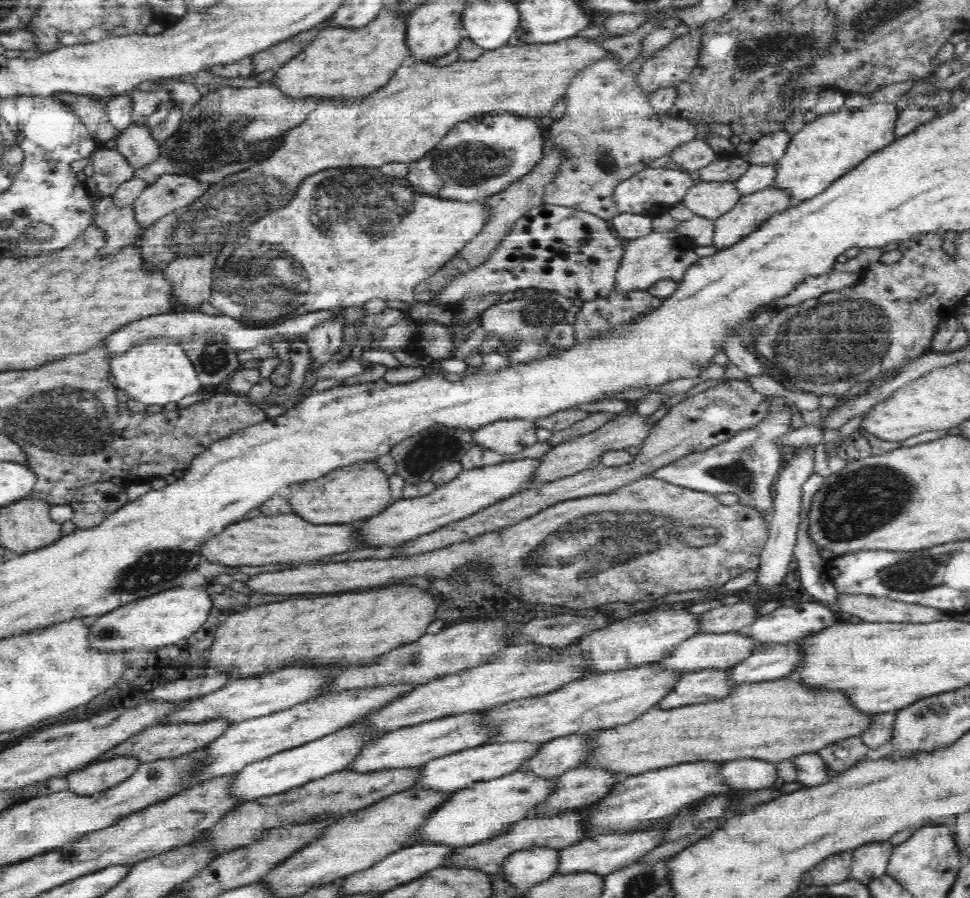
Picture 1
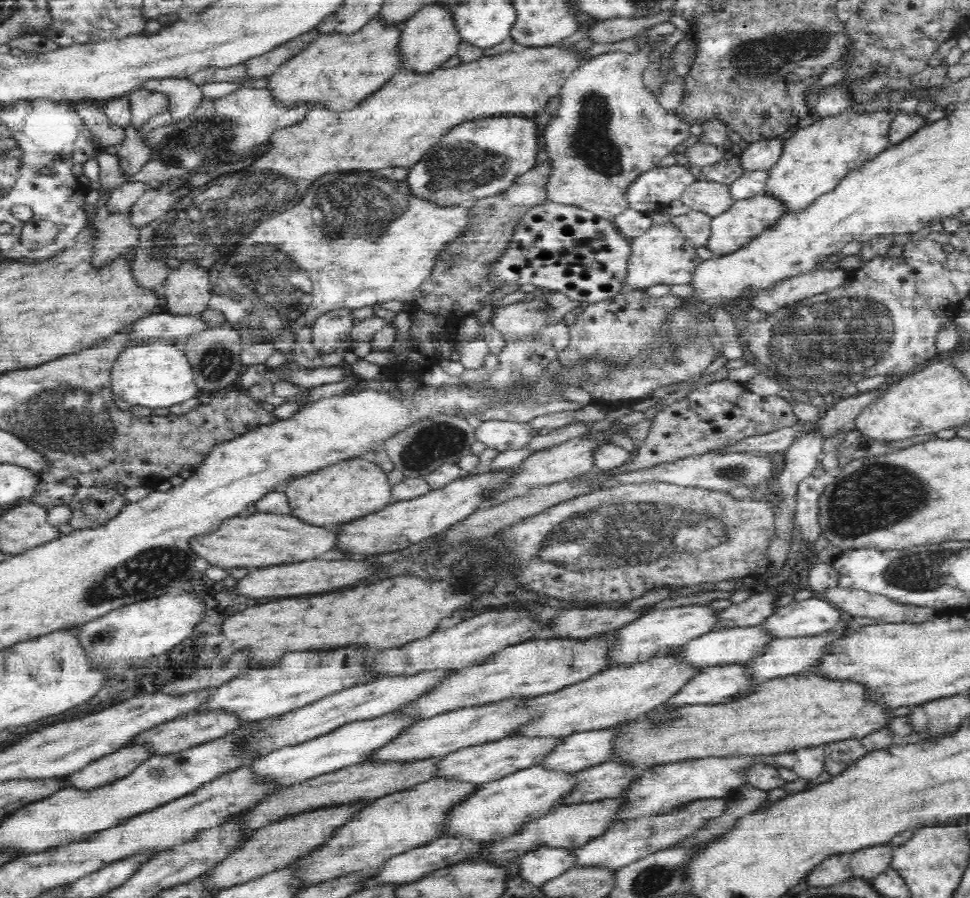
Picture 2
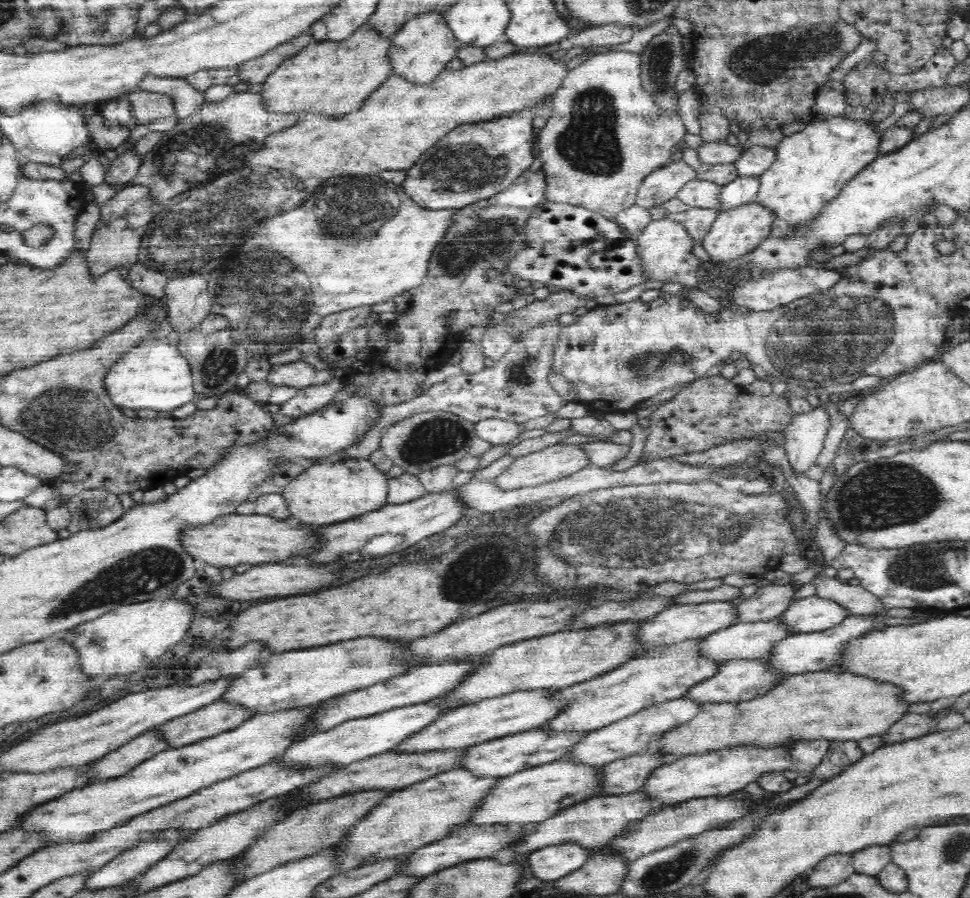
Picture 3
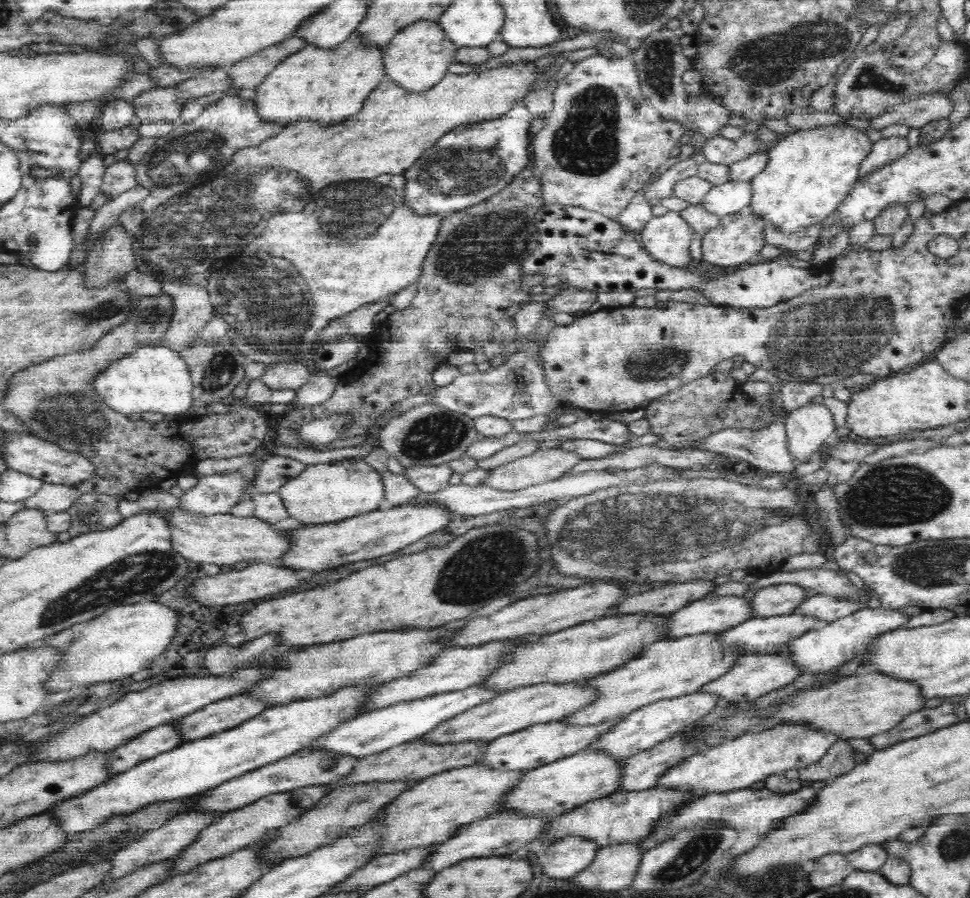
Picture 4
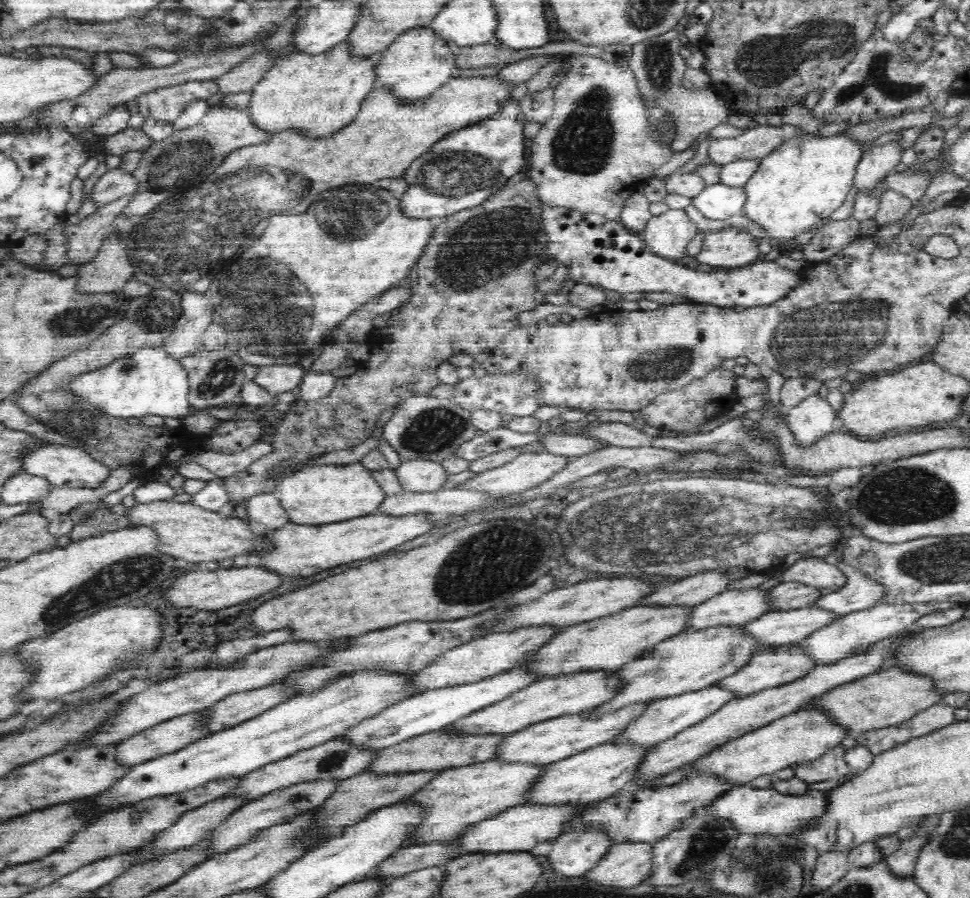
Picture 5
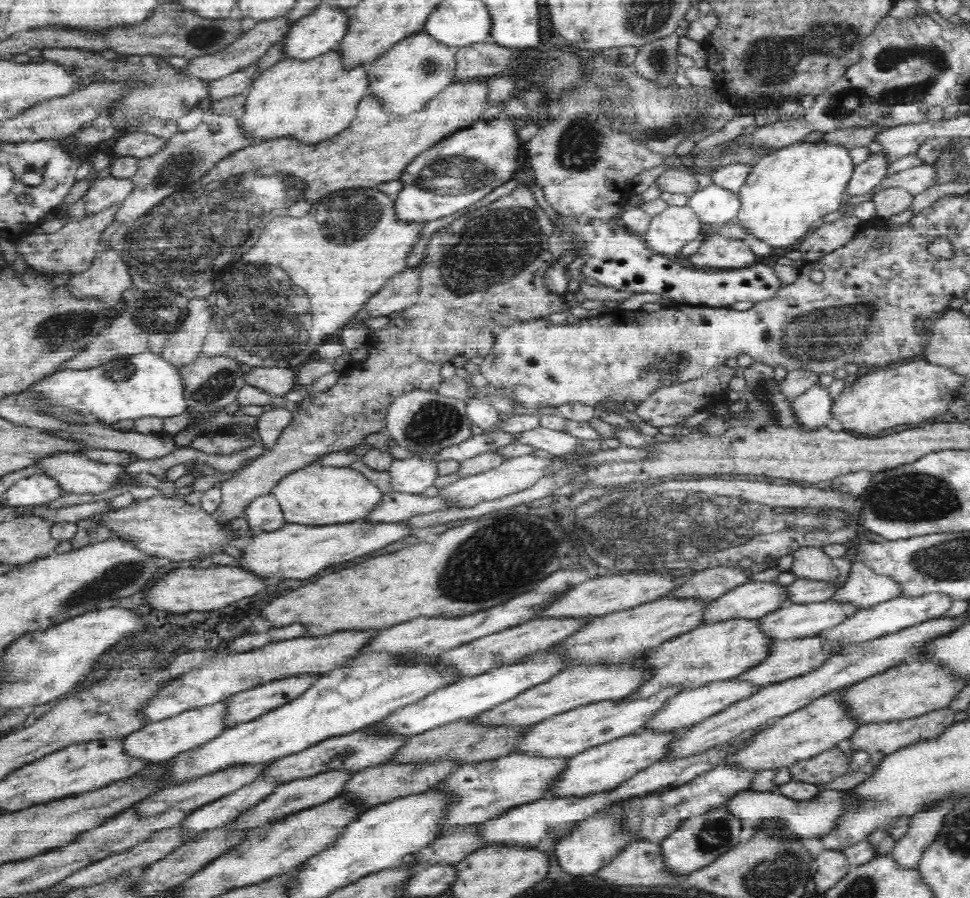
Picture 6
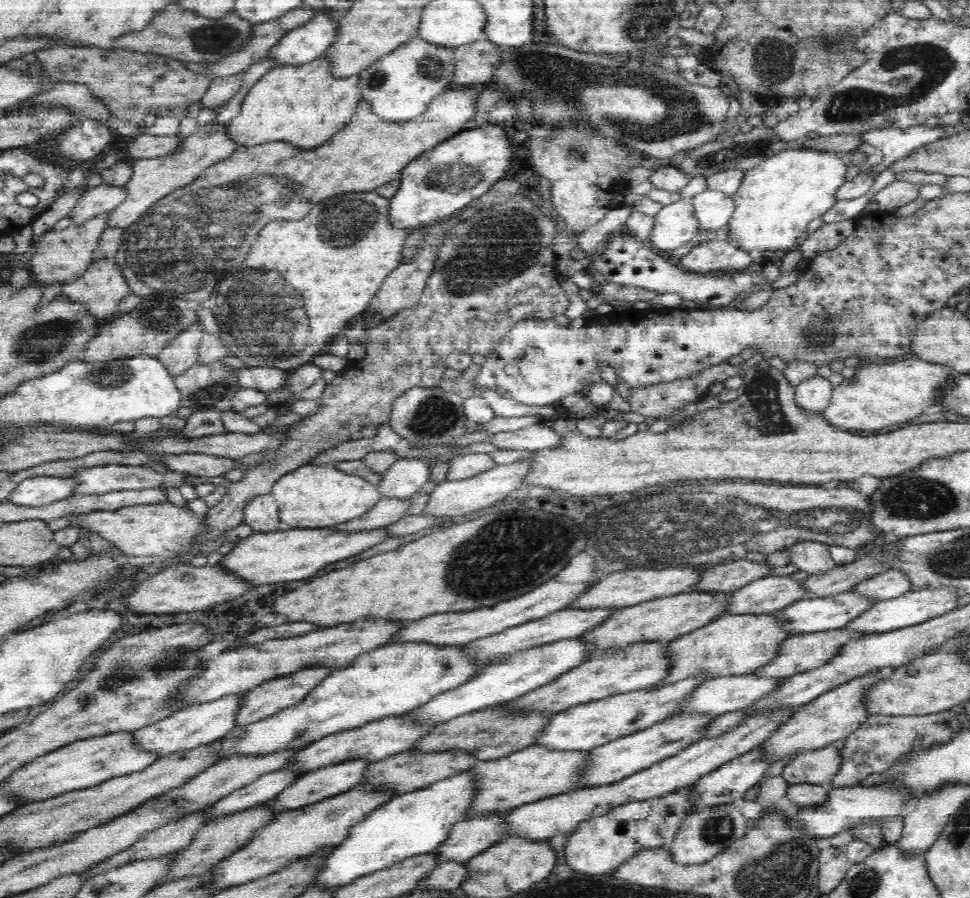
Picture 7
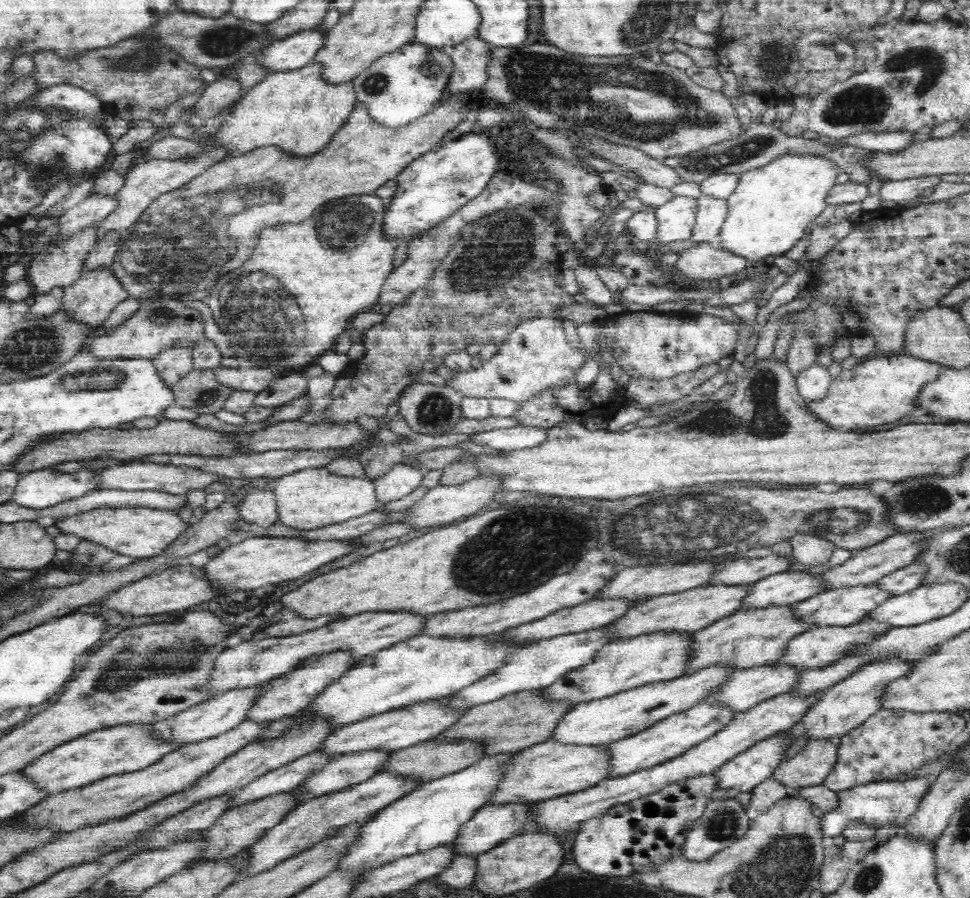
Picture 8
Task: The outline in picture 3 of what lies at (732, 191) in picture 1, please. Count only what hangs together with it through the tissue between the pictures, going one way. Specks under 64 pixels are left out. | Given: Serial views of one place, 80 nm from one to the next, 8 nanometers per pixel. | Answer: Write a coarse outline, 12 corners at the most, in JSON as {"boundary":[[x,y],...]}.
{"boundary":[[695,179],[678,190],[689,208],[720,212],[722,185]]}

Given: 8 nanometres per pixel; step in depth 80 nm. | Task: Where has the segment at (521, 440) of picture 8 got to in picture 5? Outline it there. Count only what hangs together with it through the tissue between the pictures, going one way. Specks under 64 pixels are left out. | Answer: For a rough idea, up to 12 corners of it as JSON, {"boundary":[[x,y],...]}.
{"boundary":[[547,422],[538,432],[545,450],[575,459],[603,448],[600,441],[553,434]]}

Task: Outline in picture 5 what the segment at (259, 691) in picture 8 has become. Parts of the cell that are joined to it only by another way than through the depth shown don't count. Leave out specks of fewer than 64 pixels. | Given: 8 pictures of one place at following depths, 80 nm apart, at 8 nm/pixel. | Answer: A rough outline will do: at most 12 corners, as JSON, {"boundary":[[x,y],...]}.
{"boundary":[[210,709],[131,735],[117,759],[134,766],[212,734]]}

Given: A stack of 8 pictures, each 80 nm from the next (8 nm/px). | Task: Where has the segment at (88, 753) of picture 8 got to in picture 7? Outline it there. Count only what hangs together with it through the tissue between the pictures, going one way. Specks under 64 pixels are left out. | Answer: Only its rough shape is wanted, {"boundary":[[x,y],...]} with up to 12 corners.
{"boundary":[[110,731],[10,774],[25,805],[144,770],[159,754]]}

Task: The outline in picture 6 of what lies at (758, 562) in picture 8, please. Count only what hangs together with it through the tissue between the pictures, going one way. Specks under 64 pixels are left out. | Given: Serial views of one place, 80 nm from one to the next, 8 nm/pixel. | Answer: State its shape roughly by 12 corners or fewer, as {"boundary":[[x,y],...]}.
{"boundary":[[746,568],[693,574],[665,598],[717,599],[750,580]]}

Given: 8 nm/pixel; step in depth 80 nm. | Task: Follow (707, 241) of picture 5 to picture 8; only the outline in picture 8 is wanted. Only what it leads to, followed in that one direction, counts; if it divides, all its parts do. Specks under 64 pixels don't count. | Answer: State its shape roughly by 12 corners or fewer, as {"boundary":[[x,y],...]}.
{"boundary":[[716,243],[680,254],[676,268],[692,280],[744,272],[748,260]]}

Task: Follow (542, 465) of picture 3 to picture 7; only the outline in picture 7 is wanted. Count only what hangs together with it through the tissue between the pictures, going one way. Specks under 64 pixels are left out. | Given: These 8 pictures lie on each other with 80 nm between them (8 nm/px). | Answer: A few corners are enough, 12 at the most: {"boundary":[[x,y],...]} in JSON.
{"boundary":[[527,464],[496,465],[430,492],[424,516],[462,518],[523,488]]}

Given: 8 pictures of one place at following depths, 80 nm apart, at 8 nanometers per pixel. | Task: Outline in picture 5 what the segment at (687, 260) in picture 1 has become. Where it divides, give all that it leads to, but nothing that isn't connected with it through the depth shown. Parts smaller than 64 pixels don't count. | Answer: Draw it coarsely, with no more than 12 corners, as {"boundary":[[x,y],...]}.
{"boundary":[[684,209],[653,216],[641,233],[647,248],[677,262],[698,233]]}

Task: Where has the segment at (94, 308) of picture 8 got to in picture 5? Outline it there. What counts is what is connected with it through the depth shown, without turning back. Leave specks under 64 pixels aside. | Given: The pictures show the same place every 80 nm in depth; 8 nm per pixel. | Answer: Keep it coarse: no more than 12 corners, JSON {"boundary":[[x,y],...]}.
{"boundary":[[116,233],[76,275],[80,292],[114,294],[134,276]]}

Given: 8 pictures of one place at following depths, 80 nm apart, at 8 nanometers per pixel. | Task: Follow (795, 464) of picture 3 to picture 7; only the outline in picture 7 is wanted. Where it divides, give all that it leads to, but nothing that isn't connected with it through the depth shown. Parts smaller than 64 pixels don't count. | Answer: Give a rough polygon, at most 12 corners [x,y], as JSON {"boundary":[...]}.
{"boundary":[[820,375],[795,388],[798,405],[813,414],[828,408],[833,387]]}

